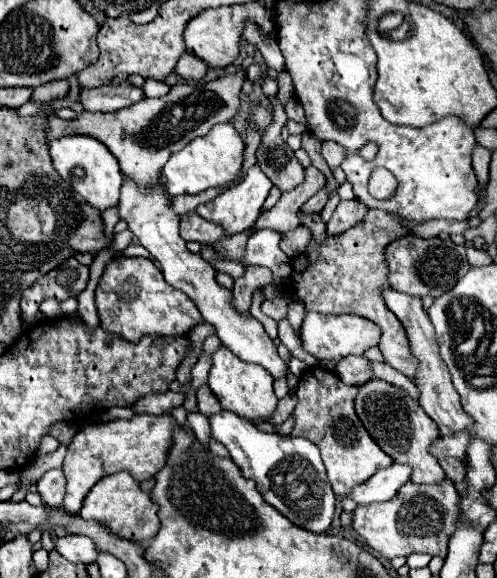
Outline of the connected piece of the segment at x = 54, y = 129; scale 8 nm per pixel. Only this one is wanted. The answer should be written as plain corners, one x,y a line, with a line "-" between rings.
226,74
212,82
176,84
160,98
142,98
130,108
116,112
84,112
74,120
62,120
56,114
48,116
46,142
70,134
84,134
100,140
118,158
120,170
138,184
140,192
152,192
160,186
160,170
170,154
182,150
190,140
206,134
214,124
230,122
240,106
242,74

